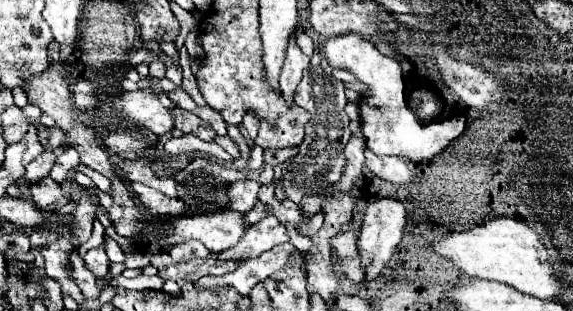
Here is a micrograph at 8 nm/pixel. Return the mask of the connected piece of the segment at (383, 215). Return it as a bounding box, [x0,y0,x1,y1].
[357,198,407,280]

